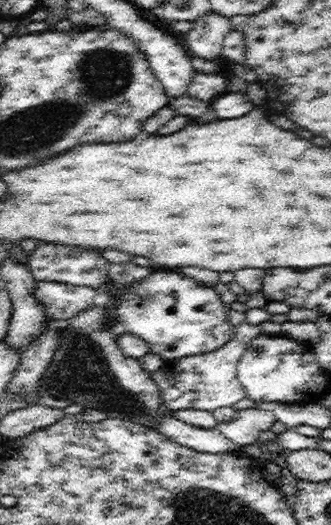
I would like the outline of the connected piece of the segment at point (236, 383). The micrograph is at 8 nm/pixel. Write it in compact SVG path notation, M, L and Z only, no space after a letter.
M244 322L237 327L237 337L217 351L170 360L160 371L153 373L154 379L165 392L165 410L175 412L179 409L202 409L215 412L220 408L234 407L249 397L246 386L239 378L239 365L252 342L263 332L258 324Z

